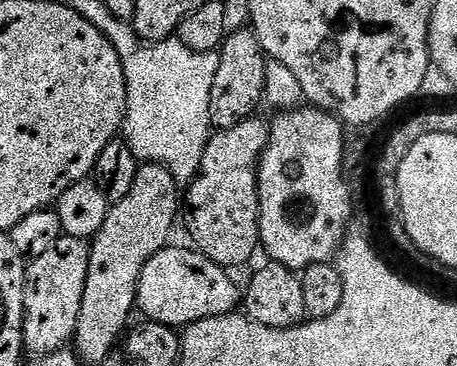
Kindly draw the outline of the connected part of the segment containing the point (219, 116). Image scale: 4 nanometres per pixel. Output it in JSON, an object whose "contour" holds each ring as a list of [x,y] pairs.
{"contour":[[[251,29],[236,30],[227,35],[219,51],[218,76],[210,92],[210,116],[216,130],[234,129],[253,117],[256,105],[265,97],[268,62],[266,50]]]}

